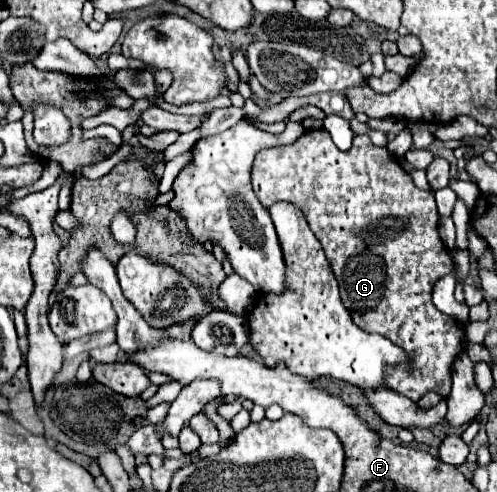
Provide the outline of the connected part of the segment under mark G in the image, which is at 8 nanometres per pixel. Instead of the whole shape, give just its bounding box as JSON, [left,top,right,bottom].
[251,129,465,403]

